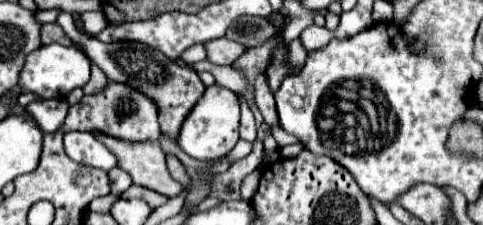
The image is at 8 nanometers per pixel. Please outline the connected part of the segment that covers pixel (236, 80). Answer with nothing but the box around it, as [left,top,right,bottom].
[175,58,248,93]

